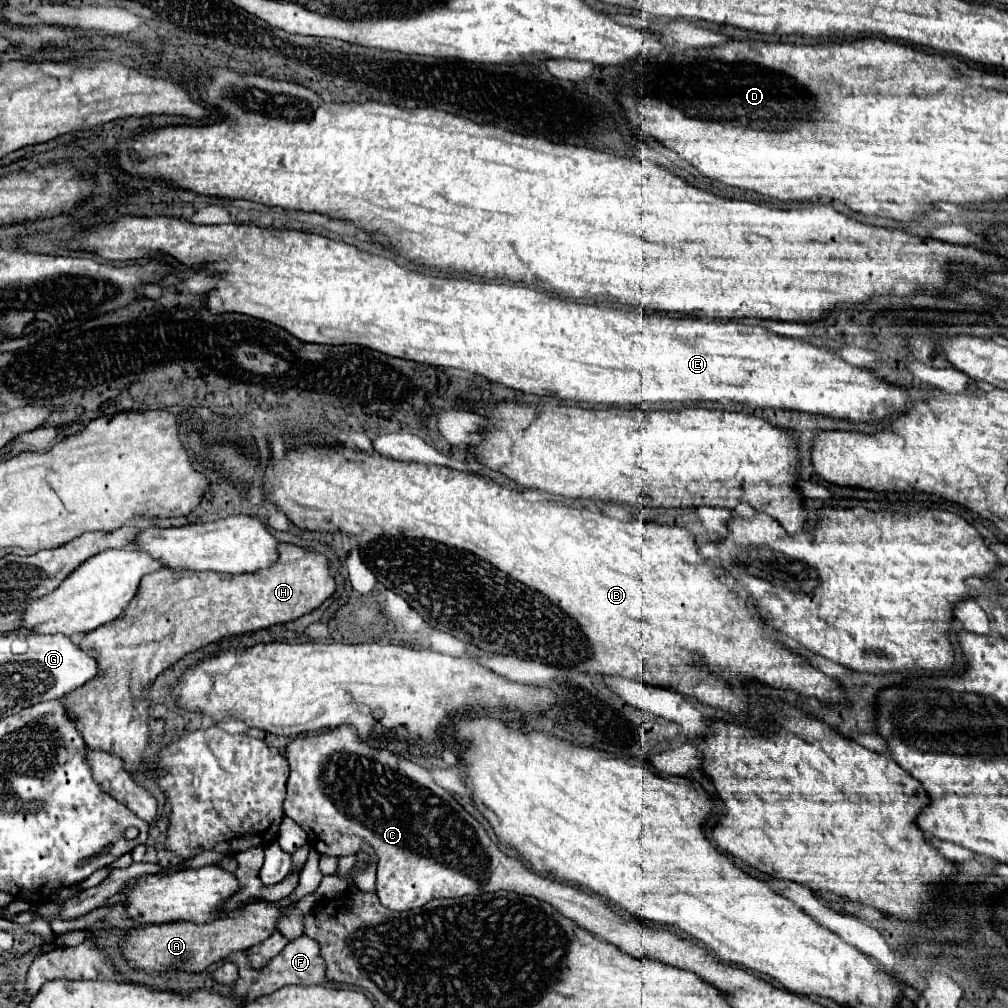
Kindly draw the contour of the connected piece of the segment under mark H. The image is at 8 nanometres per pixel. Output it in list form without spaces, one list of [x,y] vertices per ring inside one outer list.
[[[279,544],[279,560],[271,568],[251,574],[231,576],[219,572],[191,572],[191,570],[171,572],[165,568],[161,572],[149,574],[141,580],[135,598],[129,602],[125,614],[119,620],[105,624],[79,640],[79,644],[87,646],[87,652],[99,662],[105,676],[95,678],[89,684],[67,694],[65,708],[69,716],[77,722],[77,728],[91,750],[103,750],[107,754],[113,752],[117,758],[123,760],[129,772],[137,774],[139,768],[147,762],[145,748],[149,748],[149,732],[151,732],[149,700],[145,698],[145,690],[147,684],[151,684],[159,672],[173,666],[185,654],[201,646],[207,646],[223,636],[261,630],[273,624],[297,620],[319,608],[327,598],[335,594],[335,590],[337,582],[335,576],[331,574],[327,556],[317,550],[301,548],[295,544]]]

